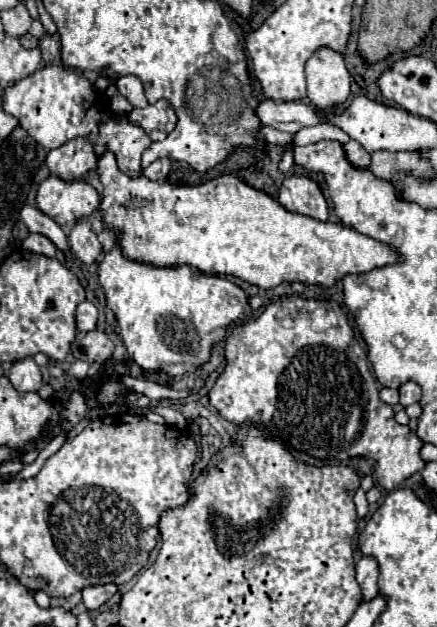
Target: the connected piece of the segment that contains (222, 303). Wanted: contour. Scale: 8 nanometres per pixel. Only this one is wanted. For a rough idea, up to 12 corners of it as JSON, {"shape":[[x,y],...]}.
{"shape":[[104,254],[132,360],[184,376],[248,320],[234,282]]}

